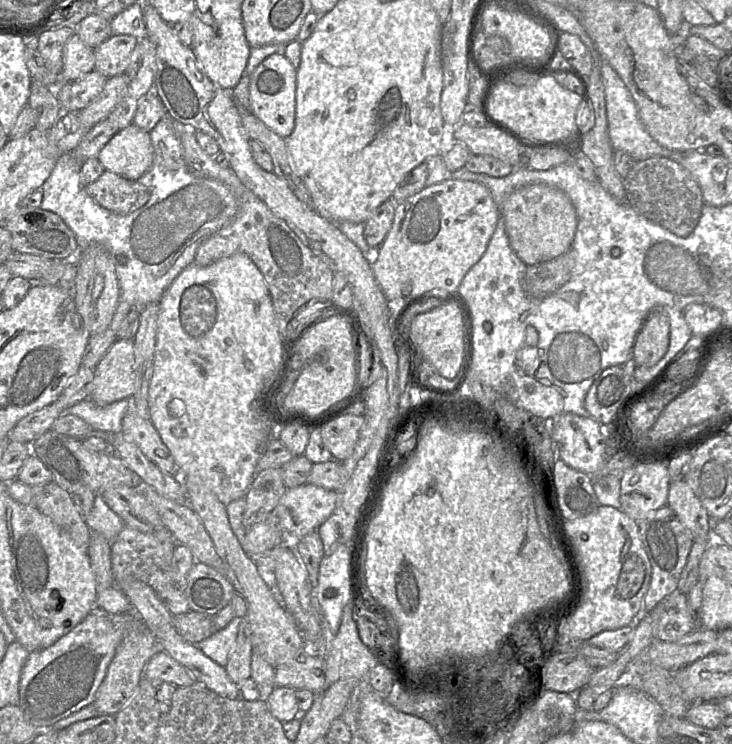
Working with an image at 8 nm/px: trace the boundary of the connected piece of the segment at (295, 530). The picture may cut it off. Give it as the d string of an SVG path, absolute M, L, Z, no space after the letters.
M306 483L287 489L274 509L284 530L303 538L317 529L332 515L337 492Z

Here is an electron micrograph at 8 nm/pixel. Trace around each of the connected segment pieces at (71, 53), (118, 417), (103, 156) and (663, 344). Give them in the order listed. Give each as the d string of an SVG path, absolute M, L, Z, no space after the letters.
M74 34L63 48L63 81L76 80L93 70L95 70L94 48L87 46Z
M88 398L67 408L65 414L80 417L93 430L116 434L122 430L122 419L127 412L127 408L127 398L105 406L99 406Z
M131 123L104 145L97 158L105 170L136 181L153 163L154 149L149 132Z
M656 307L646 317L633 346L636 367L653 366L669 347L670 321L663 307Z

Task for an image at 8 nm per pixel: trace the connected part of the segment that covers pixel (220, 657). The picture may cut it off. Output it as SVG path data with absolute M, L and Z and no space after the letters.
M235 617L224 628L198 643L198 649L223 668L228 662L230 652L236 641L240 618Z

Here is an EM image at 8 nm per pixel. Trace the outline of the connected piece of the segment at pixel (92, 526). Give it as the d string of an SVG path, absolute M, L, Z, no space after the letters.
M96 494L92 509L83 519L91 532L102 535L109 543L114 541L124 527L121 518L109 508L100 494Z

